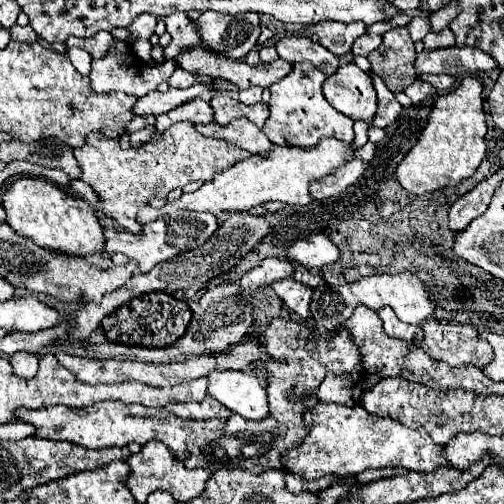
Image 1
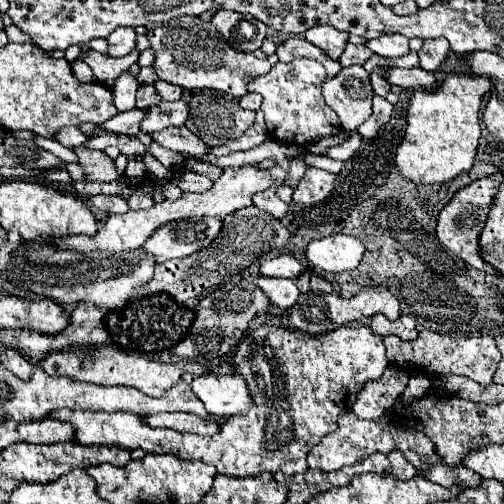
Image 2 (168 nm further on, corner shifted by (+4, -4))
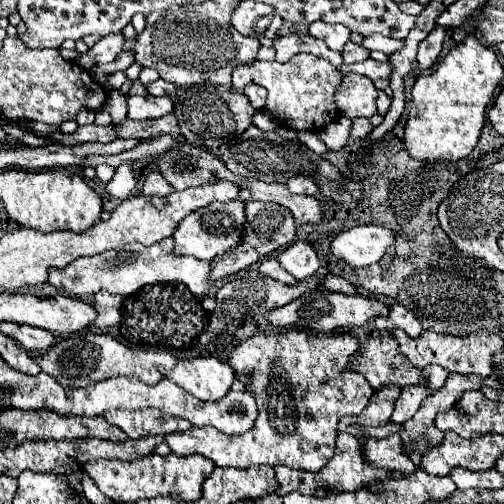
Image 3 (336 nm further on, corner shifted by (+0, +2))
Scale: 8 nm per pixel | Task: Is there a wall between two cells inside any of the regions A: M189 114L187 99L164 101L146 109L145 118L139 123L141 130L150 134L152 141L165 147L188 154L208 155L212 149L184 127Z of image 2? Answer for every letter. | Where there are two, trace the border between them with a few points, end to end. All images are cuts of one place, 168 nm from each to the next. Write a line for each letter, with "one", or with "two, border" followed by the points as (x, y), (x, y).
A: two, border (183, 126), (166, 126), (150, 134)

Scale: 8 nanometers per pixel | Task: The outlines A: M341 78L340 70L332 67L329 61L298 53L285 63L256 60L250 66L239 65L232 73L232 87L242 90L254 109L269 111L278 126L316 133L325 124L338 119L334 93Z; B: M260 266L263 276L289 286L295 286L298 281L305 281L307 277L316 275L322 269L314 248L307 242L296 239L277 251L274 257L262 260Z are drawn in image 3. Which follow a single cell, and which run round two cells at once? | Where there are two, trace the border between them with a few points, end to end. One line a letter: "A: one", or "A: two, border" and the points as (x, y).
A: two, border (241, 89), (251, 83), (261, 85), (266, 90), (265, 107)
B: two, border (275, 256), (276, 260), (297, 281)

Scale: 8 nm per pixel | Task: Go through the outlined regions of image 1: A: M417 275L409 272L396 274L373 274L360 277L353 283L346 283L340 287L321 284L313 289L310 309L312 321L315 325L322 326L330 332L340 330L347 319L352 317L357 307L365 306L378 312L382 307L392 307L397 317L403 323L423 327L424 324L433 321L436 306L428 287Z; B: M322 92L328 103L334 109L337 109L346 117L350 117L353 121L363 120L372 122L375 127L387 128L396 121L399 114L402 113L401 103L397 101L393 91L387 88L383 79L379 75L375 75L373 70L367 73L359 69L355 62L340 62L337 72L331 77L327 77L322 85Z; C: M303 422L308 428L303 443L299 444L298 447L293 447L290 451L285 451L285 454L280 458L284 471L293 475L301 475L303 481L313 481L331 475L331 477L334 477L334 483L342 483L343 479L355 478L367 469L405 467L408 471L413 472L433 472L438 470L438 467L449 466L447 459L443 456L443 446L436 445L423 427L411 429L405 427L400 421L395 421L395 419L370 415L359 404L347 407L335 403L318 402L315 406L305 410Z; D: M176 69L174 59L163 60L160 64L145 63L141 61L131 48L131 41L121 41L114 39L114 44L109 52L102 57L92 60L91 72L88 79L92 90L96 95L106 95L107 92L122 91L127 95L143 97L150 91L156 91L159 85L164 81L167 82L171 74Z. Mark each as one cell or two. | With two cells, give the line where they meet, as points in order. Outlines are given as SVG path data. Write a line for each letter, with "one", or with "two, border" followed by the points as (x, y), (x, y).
A: one
B: two, border (368, 71), (377, 98), (376, 111), (372, 122)
C: one
D: one

